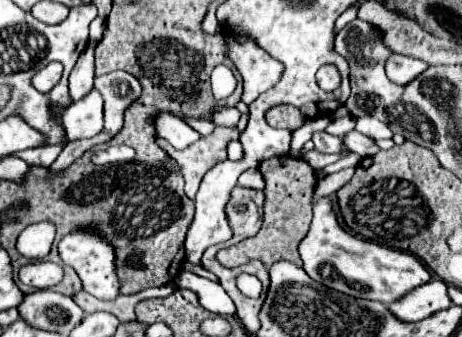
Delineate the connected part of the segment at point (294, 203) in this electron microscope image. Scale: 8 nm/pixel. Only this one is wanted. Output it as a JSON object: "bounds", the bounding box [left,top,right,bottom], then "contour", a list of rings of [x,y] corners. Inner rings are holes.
{"bounds":[216,156,315,268],"contour":[[[279,156],[263,162],[259,166],[263,178],[265,178],[265,216],[261,230],[240,243],[229,248],[221,249],[216,258],[227,268],[236,268],[257,258],[263,264],[271,266],[277,260],[289,260],[301,266],[301,258],[297,252],[299,242],[305,238],[309,224],[311,224],[311,194],[315,188],[315,170],[301,158],[291,156]]]}

